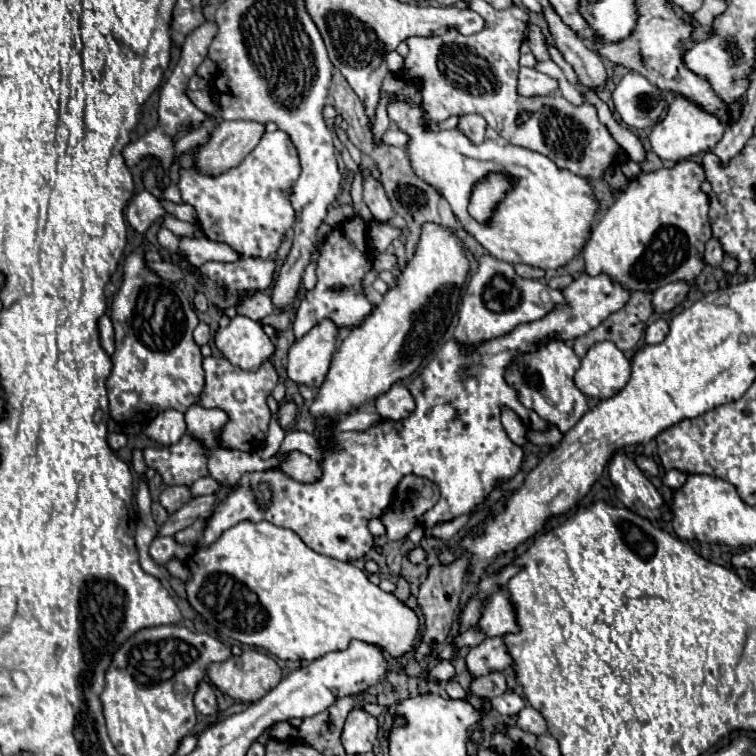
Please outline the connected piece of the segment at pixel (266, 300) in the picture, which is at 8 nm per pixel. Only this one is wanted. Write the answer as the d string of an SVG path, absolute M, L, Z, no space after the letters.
M256 292L254 296L248 296L248 298L242 298L236 306L236 310L252 320L262 320L264 316L270 316L276 308L270 300L270 296L262 294L262 292Z

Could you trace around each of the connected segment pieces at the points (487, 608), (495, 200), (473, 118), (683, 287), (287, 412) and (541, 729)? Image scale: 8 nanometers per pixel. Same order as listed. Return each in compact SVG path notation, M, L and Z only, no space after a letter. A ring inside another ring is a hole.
M496 590L484 598L484 610L476 628L482 630L486 636L504 636L518 630L516 612L506 590Z
M490 172L484 176L484 180L476 182L476 188L472 188L468 214L480 224L488 224L496 206L506 196L506 192L514 188L514 184L516 180L506 172Z
M468 114L462 116L458 120L456 126L460 132L464 132L468 136L468 140L472 140L472 144L480 144L484 140L484 130L486 130L486 120L478 114Z
M678 280L676 284L660 286L660 288L654 292L654 298L652 298L654 310L656 310L658 314L674 310L678 304L682 304L682 300L686 298L688 290L690 290L690 284L684 282L684 280Z
M284 402L284 404L280 406L278 418L280 418L280 426L282 426L282 428L290 428L290 424L292 424L294 418L296 418L296 406L294 406L294 402Z
M524 706L520 710L516 726L522 728L524 732L534 734L534 736L540 736L540 734L546 732L546 720L544 720L544 716L538 710L534 710L532 706Z

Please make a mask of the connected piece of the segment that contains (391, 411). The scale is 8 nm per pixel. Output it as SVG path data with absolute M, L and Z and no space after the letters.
M394 384L386 394L376 398L376 410L384 420L404 420L414 410L412 394L406 386Z

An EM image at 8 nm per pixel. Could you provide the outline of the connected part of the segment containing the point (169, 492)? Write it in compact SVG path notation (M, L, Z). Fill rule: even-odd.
M166 486L160 494L160 504L166 508L168 514L174 514L190 498L192 498L192 492L190 492L188 486Z

